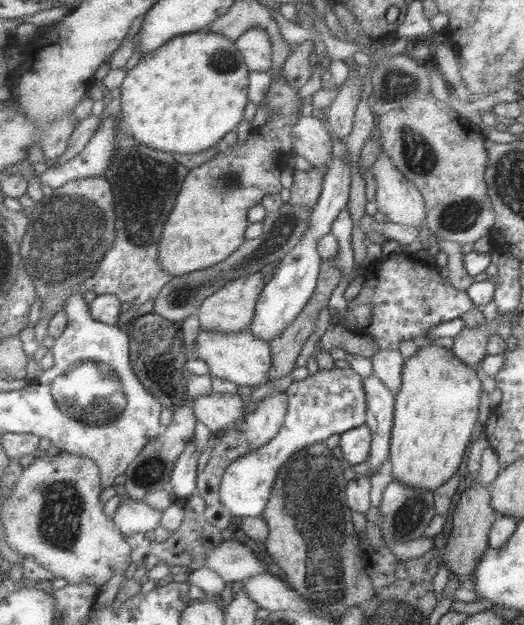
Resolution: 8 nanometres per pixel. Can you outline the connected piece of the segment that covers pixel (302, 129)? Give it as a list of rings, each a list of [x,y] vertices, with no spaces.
[[[313,115],[304,116],[296,127],[294,127],[294,149],[299,154],[299,158],[304,157],[308,160],[310,166],[321,168],[332,160],[332,139],[328,132],[328,126],[324,126],[321,120]]]

